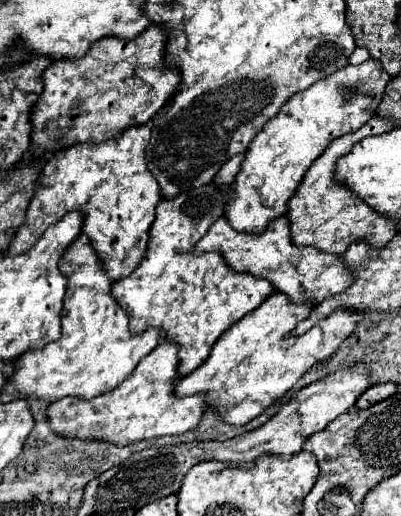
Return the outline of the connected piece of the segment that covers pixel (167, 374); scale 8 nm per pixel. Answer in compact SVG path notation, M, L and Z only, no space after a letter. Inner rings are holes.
M161 341L145 359L139 361L139 367L129 379L117 385L113 391L97 395L93 399L63 397L49 405L47 415L53 431L57 435L81 437L81 439L103 439L117 445L127 445L141 439L153 439L161 435L183 435L197 427L207 401L205 393L179 397L175 395L175 385L179 383L179 345Z

